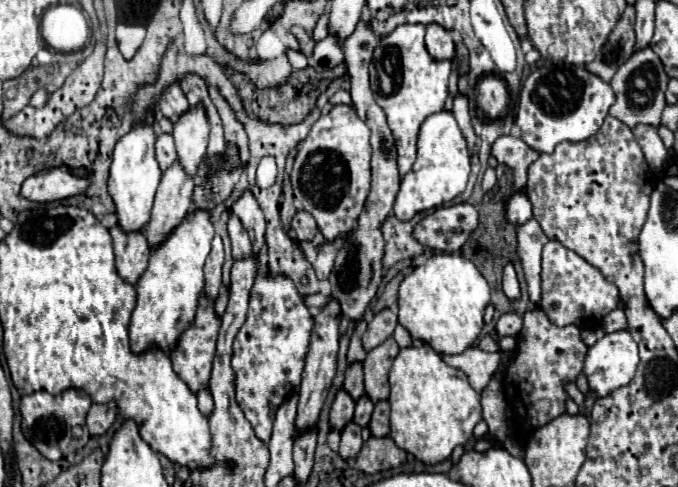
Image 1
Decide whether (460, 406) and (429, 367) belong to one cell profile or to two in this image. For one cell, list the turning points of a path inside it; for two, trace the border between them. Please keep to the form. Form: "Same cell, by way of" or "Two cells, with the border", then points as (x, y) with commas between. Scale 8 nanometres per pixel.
Same cell, by way of (441, 385)

